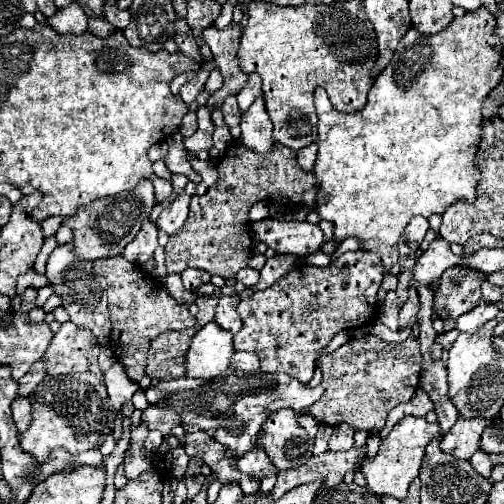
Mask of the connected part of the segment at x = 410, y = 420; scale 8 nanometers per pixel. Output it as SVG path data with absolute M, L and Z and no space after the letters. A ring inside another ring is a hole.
M405 416L403 420L399 420L389 432L389 436L381 442L377 456L373 460L365 460L365 464L361 466L361 472L367 478L369 490L375 494L389 494L397 500L405 500L409 484L413 482L413 478L419 476L421 460L423 460L427 444L433 440L441 440L439 430L441 430L439 424L429 424L425 422L425 418Z

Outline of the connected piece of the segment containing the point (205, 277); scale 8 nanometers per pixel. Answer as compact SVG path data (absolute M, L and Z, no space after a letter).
M187 268L185 272L181 272L181 278L183 278L185 290L197 290L201 284L207 284L211 280L207 272L201 272L197 268Z

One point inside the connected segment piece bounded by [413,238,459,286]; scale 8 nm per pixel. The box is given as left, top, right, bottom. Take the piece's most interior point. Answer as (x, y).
(432, 263)

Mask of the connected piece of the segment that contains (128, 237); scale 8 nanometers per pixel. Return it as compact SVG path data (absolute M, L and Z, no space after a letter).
M141 180L131 192L117 194L113 198L101 198L85 208L79 208L73 216L63 218L63 226L69 226L73 230L73 252L81 260L101 260L109 256L117 256L123 252L123 248L135 238L135 234L141 228L141 222L151 214L151 208L155 206L153 198L153 184L151 180Z

